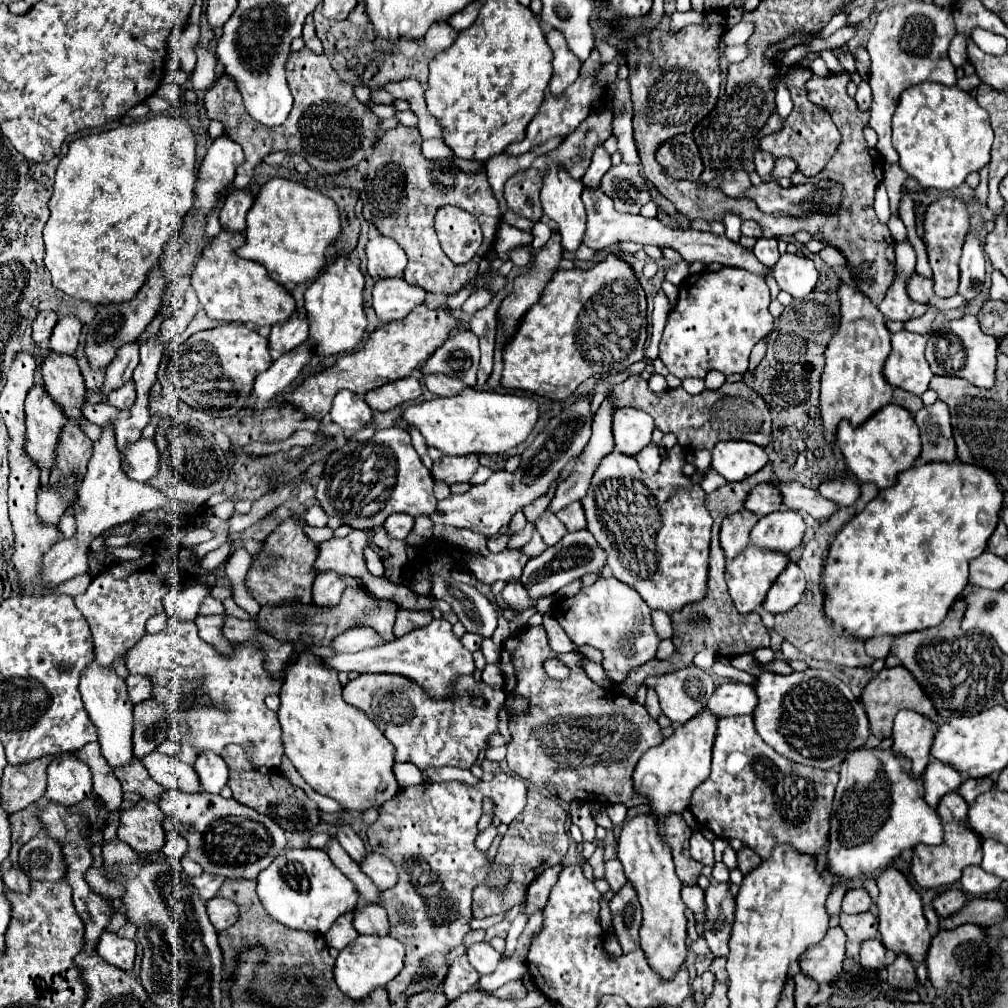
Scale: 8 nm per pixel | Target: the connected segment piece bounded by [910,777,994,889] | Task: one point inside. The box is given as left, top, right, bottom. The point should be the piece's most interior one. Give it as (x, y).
(932, 867)

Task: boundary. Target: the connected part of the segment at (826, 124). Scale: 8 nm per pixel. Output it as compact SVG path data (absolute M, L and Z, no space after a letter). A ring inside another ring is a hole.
M796 69L792 75L786 77L788 89L792 93L794 109L792 109L792 113L788 115L784 127L778 133L768 135L768 137L764 137L764 141L760 141L760 149L770 151L776 159L786 157L786 155L792 157L798 163L798 169L808 177L818 175L824 169L824 165L832 159L832 153L836 153L836 149L840 145L840 131L836 129L830 113L824 107L812 105L812 101L808 101L806 81L810 77L812 77L812 73L802 71L802 69Z

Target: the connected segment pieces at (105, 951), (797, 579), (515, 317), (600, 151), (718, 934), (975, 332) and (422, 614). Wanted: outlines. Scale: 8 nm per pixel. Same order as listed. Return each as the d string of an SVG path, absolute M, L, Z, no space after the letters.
M106 931L100 937L98 943L98 953L104 961L108 961L110 965L116 965L124 971L130 971L136 959L136 943L124 937L118 937L116 933Z
M788 563L786 569L770 587L762 607L774 615L784 613L800 601L804 589L806 589L806 579L804 579L802 569L796 563Z
M552 235L550 241L542 247L542 251L536 254L536 260L530 271L514 279L514 291L500 305L506 335L512 335L522 315L540 299L542 289L546 287L546 283L550 281L552 273L555 273L562 259L560 235Z
M600 143L594 150L589 168L582 178L584 185L588 187L599 186L602 177L611 166L610 156L606 153L603 143Z
M710 877L710 887L706 889L706 905L708 905L708 921L702 937L706 939L714 957L728 955L728 939L732 929L734 915L734 897L726 883L716 883Z
M964 315L962 319L948 321L928 335L926 359L934 375L952 375L968 379L972 385L990 389L996 383L996 351L998 341L982 333L980 323L974 315Z
M398 609L396 613L396 623L394 623L394 635L402 637L408 631L420 629L424 625L428 625L432 621L432 613L430 611L406 611L406 609Z

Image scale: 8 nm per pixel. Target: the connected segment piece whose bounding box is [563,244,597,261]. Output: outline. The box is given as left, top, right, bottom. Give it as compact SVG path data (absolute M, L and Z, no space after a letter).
M581 244L577 251L574 253L570 253L569 251L563 252L563 258L568 260L583 260L583 261L592 261L595 255L597 254L596 251L588 248L584 244Z

